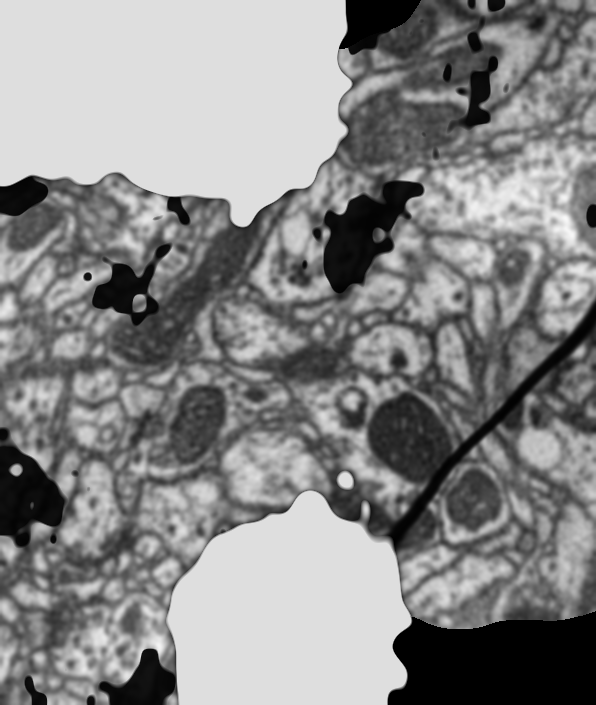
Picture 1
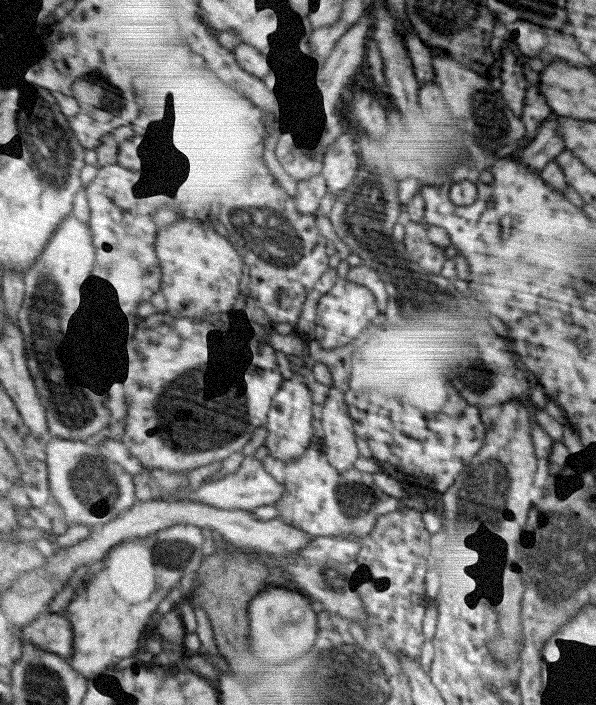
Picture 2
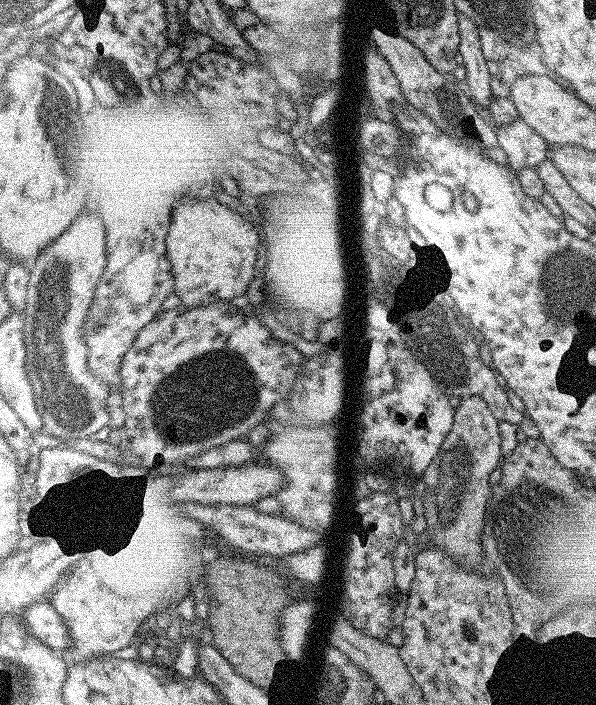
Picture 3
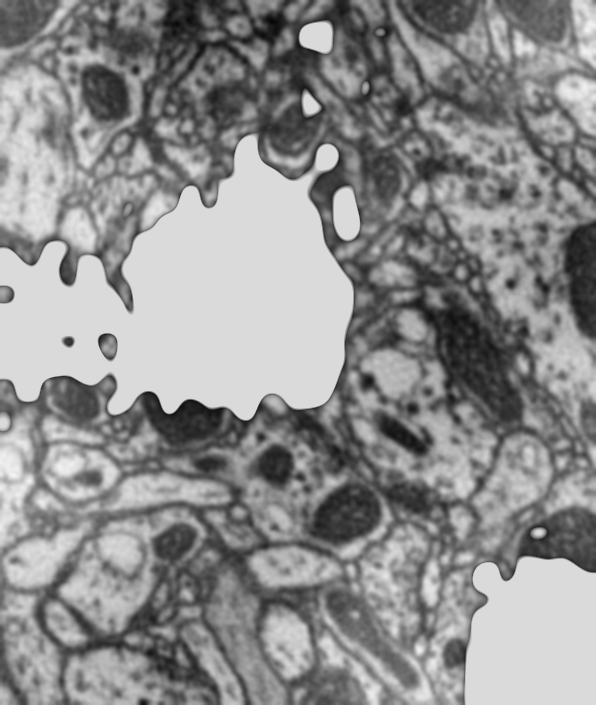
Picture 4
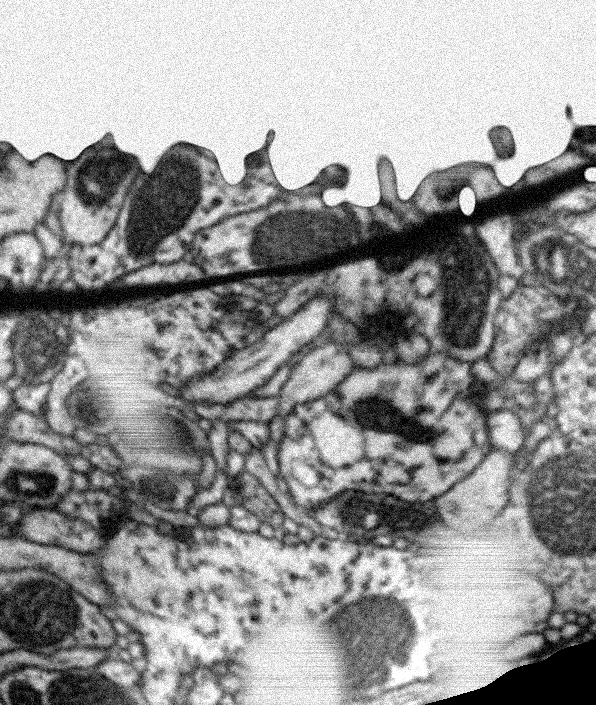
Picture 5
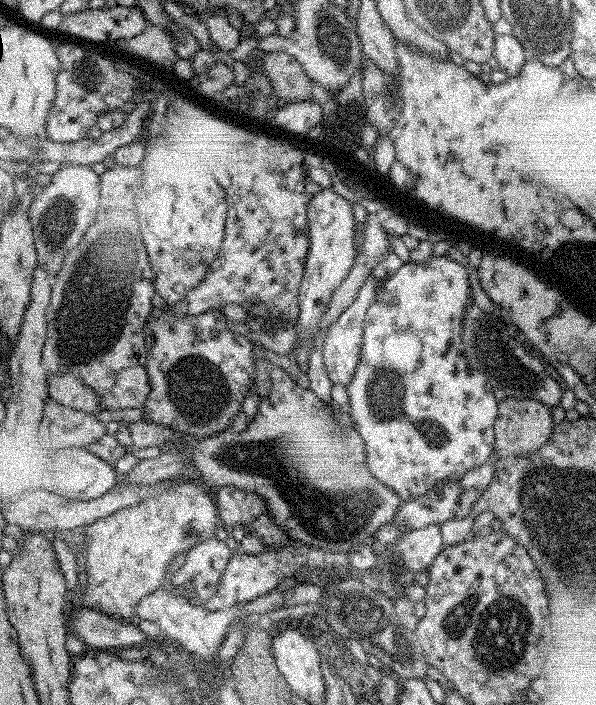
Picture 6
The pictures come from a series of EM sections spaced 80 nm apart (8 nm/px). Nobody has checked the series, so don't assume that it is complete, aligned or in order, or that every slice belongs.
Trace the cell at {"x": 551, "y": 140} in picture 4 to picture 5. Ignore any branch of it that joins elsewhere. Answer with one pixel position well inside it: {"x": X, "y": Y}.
{"x": 207, "y": 693}

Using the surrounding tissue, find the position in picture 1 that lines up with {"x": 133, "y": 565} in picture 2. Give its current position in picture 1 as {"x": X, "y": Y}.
{"x": 530, "y": 451}

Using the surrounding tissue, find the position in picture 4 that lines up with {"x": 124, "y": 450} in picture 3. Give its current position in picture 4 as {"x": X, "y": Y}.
{"x": 126, "y": 446}

